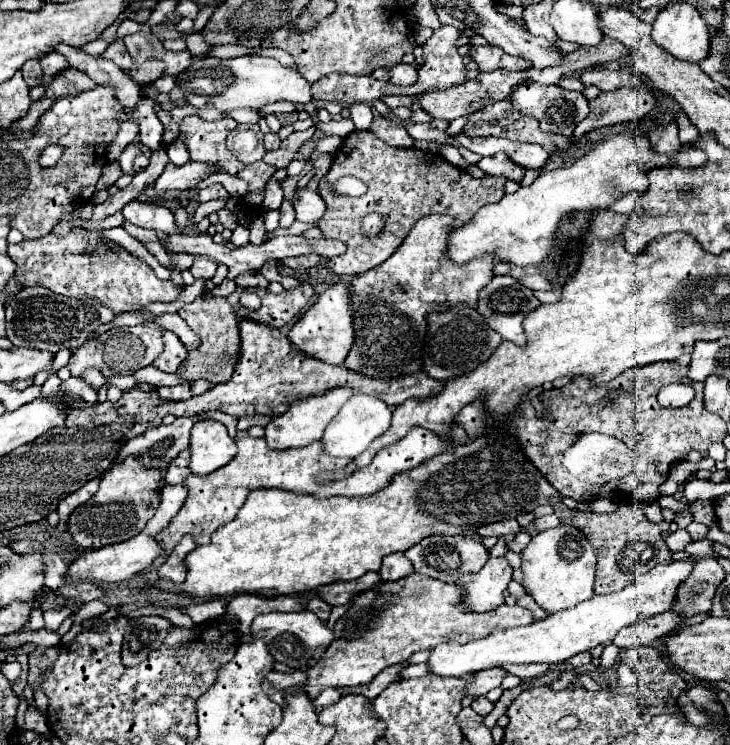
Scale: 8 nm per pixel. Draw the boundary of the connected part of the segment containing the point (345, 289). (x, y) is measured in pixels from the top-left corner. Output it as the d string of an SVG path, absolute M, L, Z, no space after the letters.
M335 284L329 286L319 294L319 300L301 316L301 320L289 330L289 342L297 352L323 360L327 364L343 364L349 348L353 344L353 320L351 320L351 300L349 300L349 286Z

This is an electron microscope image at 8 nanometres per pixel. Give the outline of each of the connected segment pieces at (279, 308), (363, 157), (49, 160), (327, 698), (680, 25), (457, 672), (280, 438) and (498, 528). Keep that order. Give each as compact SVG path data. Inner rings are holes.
M301 280L297 288L293 290L283 290L281 294L271 294L269 290L261 290L261 288L249 288L249 292L257 292L257 296L261 298L263 306L257 312L247 312L241 304L239 304L239 296L241 290L233 292L231 296L227 296L227 302L233 304L237 322L241 320L257 320L259 324L271 326L271 328L283 328L285 324L289 324L305 306L309 306L315 288Z
M355 130L343 140L343 146L335 154L331 170L319 182L319 194L327 202L325 216L317 222L319 230L327 238L337 238L347 244L347 252L327 260L327 266L343 280L371 270L385 262L405 240L413 224L427 214L447 214L457 222L457 228L467 224L481 206L497 202L505 194L503 176L473 178L465 170L451 166L441 154L427 154L413 148L393 148L379 140L373 132ZM339 176L355 176L367 182L367 192L359 198L339 196L333 192L333 184ZM379 210L385 214L383 230L371 240L363 236L361 220L365 214Z
M53 146L53 148L47 148L45 152L41 152L41 158L39 158L39 162L41 162L43 166L53 166L53 164L57 164L59 156L61 156L61 148Z
M327 688L327 692L321 692L319 698L313 700L313 704L315 704L315 706L329 706L329 704L335 704L339 698L341 698L339 690L335 690L335 688Z
M685 2L657 16L651 38L679 60L701 62L709 54L709 28L705 20L701 20L701 14Z
M677 560L671 564L655 566L651 572L637 578L627 588L607 596L593 596L591 600L585 600L573 608L547 616L545 622L533 622L527 626L493 632L491 636L473 640L469 644L453 644L453 642L439 644L437 648L431 650L431 658L427 664L431 666L431 672L437 676L463 676L469 672L495 668L501 664L565 662L579 652L591 650L599 644L609 644L621 628L637 620L647 620L671 610L675 604L679 586L683 580L687 580L691 570L693 570L691 560Z
M335 388L327 394L321 396L313 396L313 398L305 398L305 400L297 400L295 404L289 406L289 410L281 416L275 416L267 426L265 426L265 442L269 444L271 450L287 450L287 448L301 448L301 446L309 446L311 442L321 440L323 430L327 428L327 424L337 416L337 412L341 410L341 406L351 398L351 390L349 388Z
M501 520L501 522L477 528L477 534L481 538L485 538L485 536L497 536L497 538L501 538L501 536L507 536L507 534L517 534L519 530L521 530L521 526L517 524L517 520Z

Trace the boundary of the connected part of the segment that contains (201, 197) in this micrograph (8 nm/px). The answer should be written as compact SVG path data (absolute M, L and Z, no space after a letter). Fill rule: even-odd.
M219 183L212 184L207 188L200 190L198 194L198 200L200 202L208 202L223 197L228 199L230 195Z

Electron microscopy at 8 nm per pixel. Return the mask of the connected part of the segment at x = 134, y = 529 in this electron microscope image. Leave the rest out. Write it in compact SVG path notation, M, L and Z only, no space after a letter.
M131 454L131 460L113 464L113 468L101 476L97 494L71 514L69 534L85 550L97 550L107 544L125 542L141 534L145 524L153 518L157 504L161 502L161 482L161 472L157 468L143 466L141 456Z

